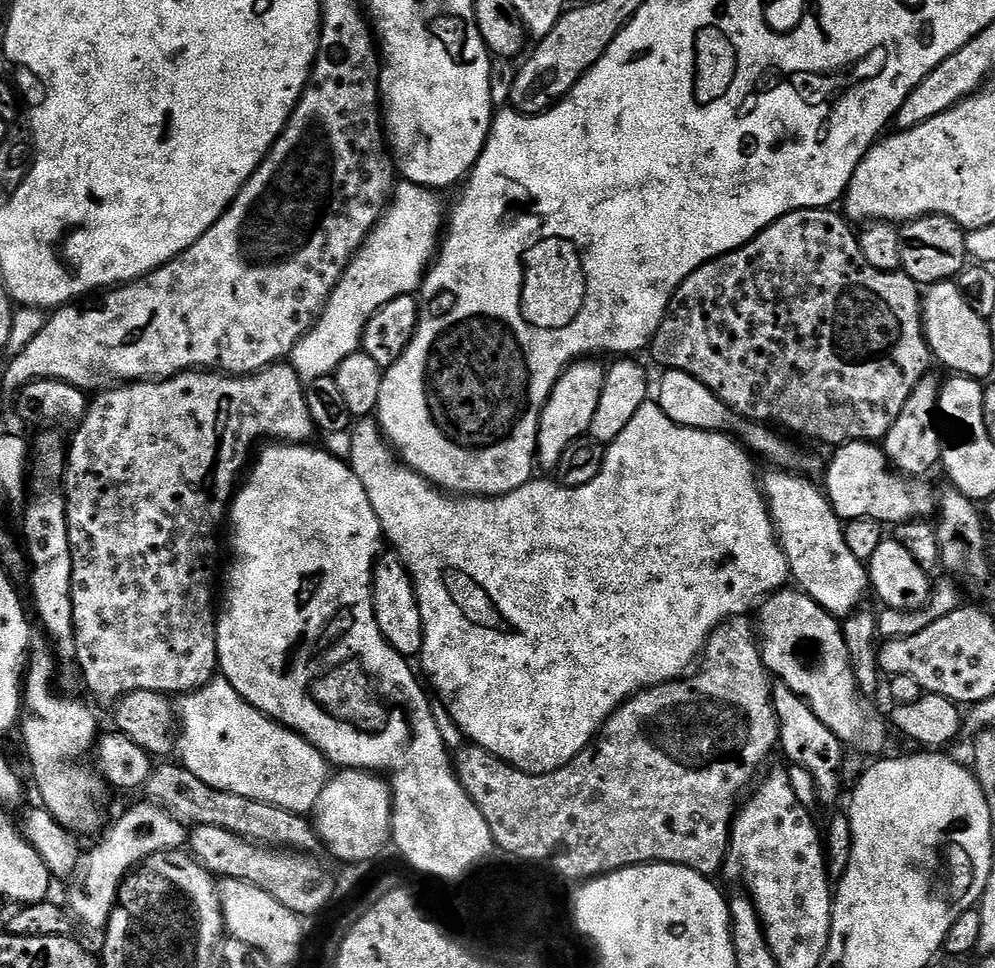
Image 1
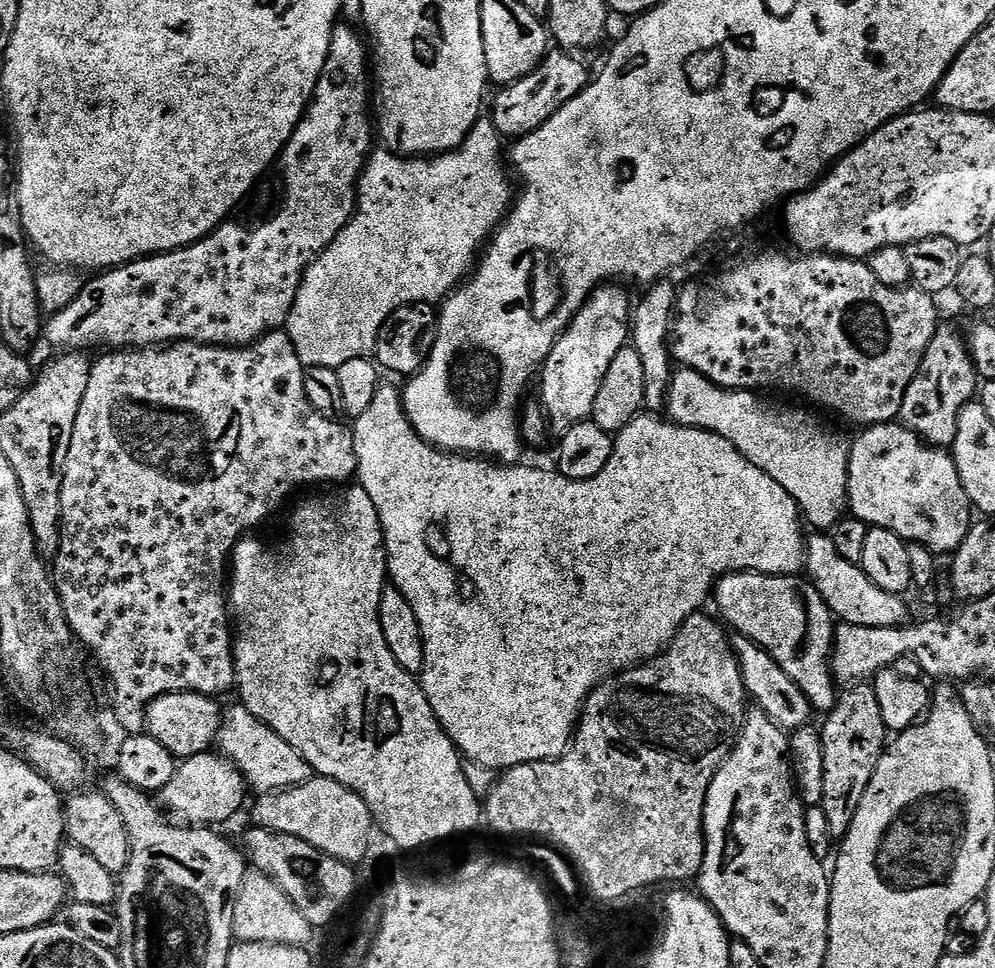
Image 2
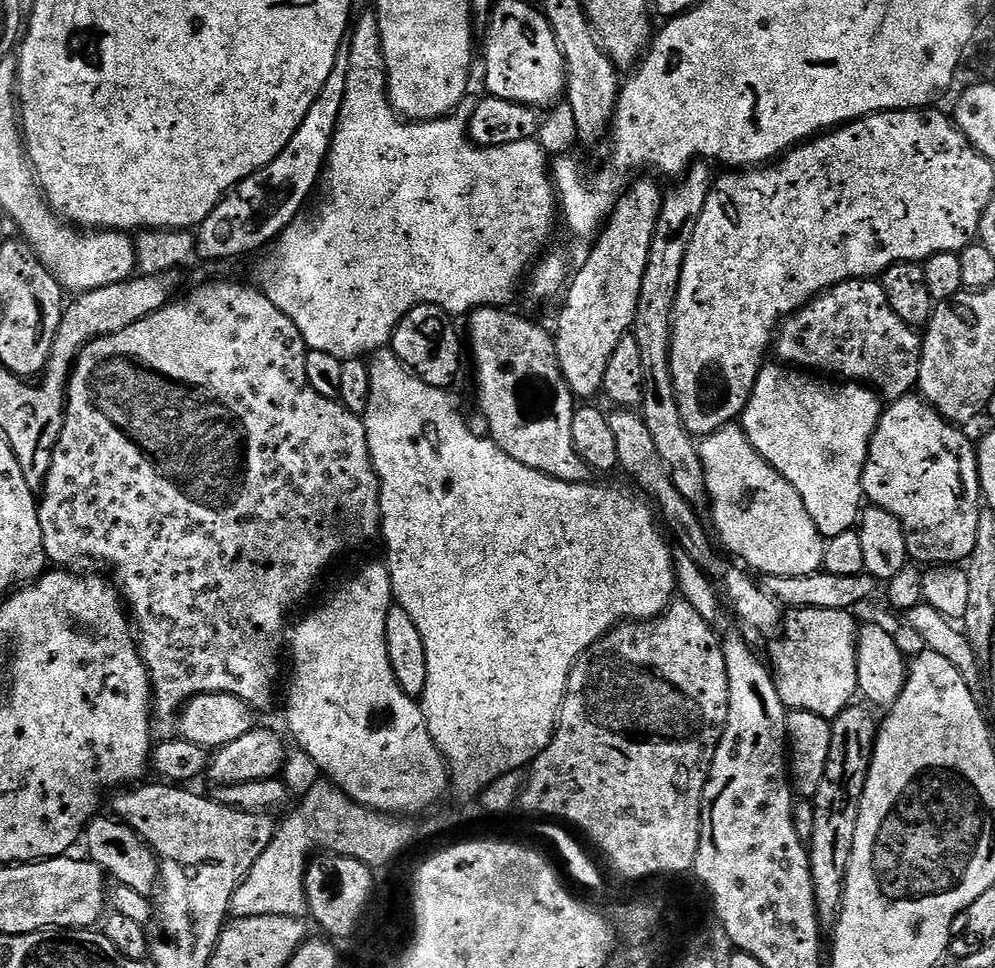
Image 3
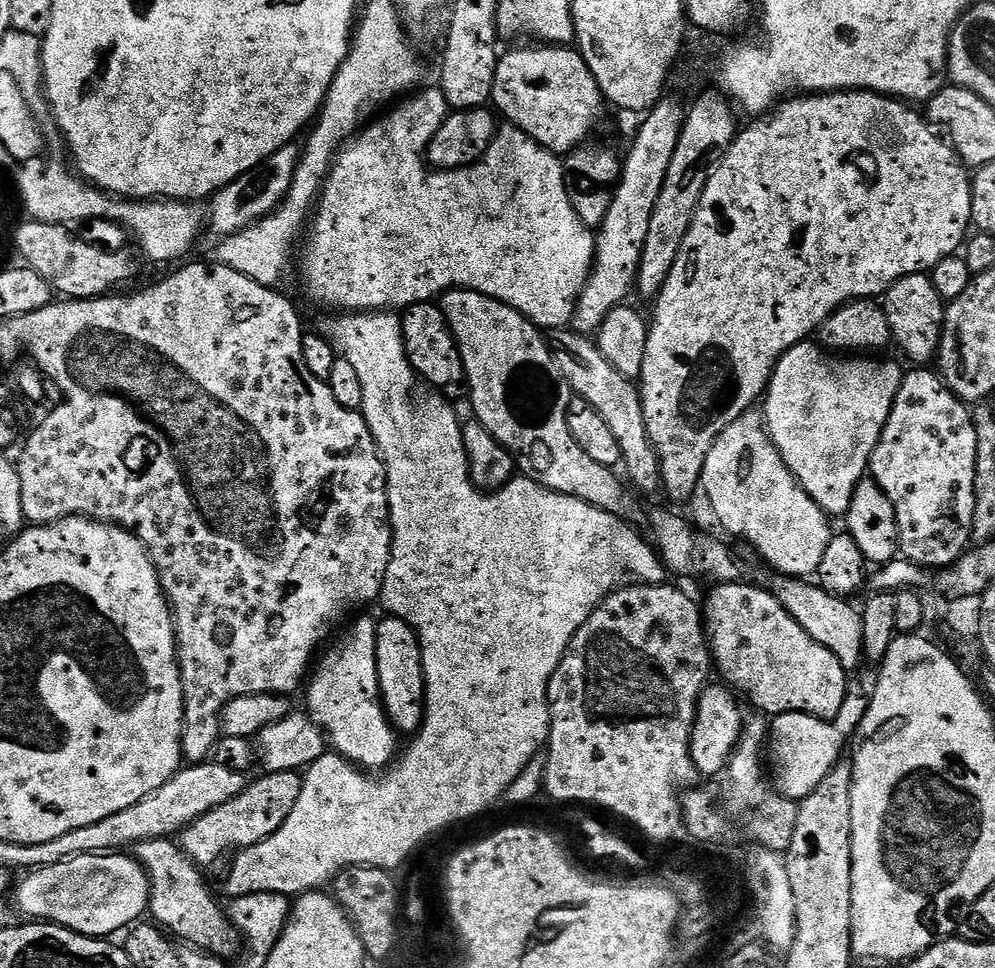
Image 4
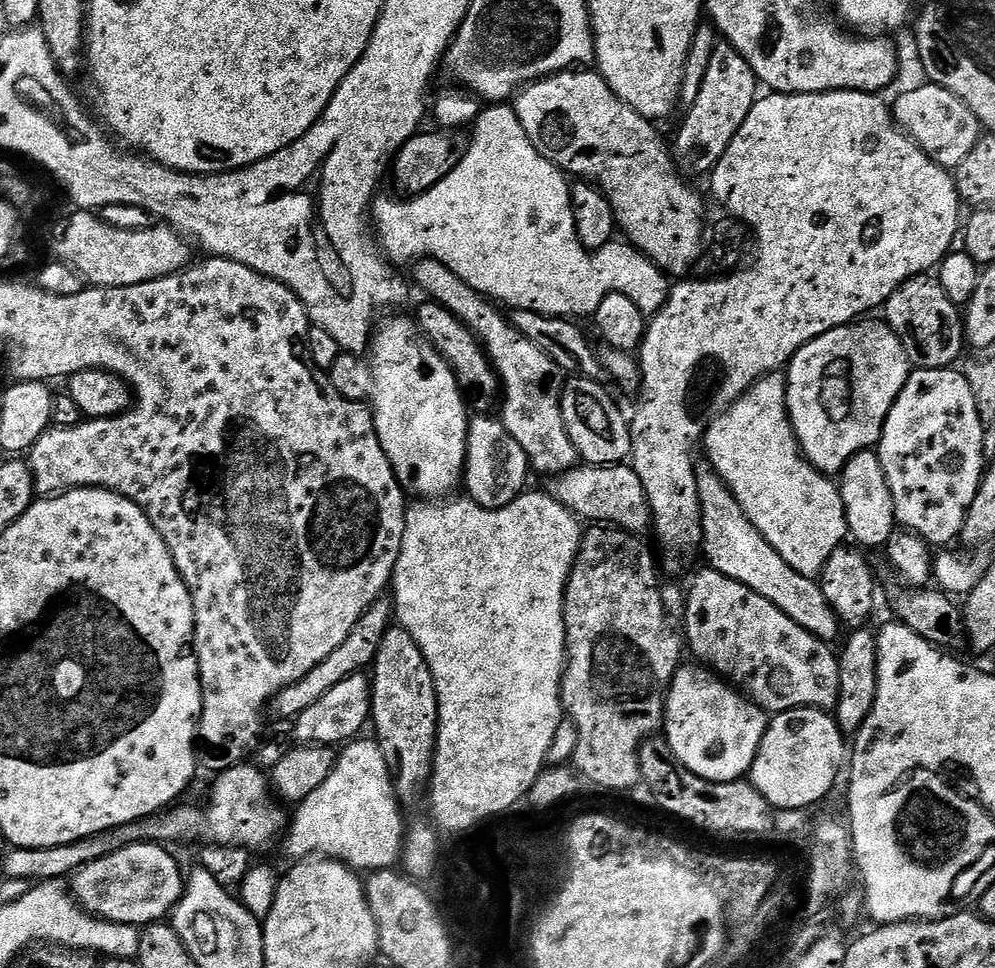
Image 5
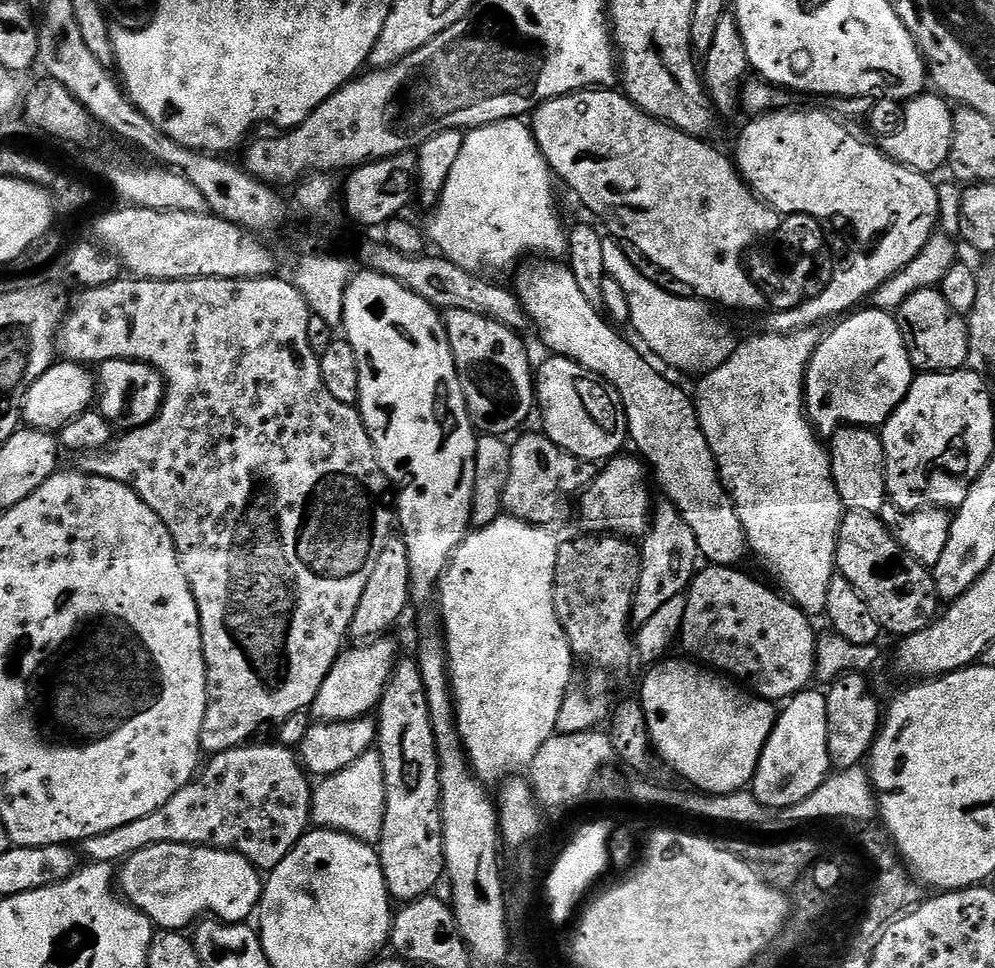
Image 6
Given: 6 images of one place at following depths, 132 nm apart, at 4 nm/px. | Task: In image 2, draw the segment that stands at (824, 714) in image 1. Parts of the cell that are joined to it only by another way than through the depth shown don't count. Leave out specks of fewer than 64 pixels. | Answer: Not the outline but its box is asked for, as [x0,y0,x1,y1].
[714,572,838,714]

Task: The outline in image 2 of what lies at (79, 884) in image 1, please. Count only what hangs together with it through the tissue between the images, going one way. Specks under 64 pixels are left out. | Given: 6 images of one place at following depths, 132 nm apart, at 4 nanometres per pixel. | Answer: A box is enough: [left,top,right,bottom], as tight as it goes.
[158,750,244,826]

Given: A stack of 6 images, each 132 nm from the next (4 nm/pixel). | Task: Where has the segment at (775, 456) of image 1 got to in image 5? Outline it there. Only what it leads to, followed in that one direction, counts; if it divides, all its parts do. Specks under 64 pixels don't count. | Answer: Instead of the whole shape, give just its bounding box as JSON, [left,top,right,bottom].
[786,318,914,477]

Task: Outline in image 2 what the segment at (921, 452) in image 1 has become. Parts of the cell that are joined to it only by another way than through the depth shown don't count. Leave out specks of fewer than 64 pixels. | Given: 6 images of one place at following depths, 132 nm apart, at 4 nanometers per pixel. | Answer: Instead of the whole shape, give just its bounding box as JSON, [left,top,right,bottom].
[898,327,978,449]

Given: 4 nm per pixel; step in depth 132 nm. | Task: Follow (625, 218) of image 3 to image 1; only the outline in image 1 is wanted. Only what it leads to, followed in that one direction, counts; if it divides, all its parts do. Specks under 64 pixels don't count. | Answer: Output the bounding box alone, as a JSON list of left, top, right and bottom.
[536,358,605,470]

